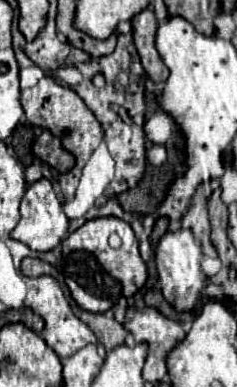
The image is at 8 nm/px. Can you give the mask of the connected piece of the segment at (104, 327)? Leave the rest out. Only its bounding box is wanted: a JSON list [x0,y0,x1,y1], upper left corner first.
[70,299,128,351]

